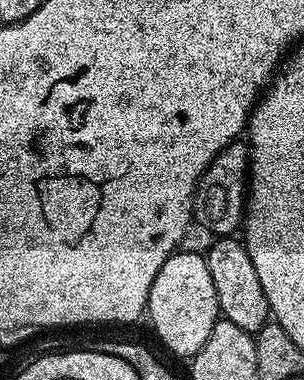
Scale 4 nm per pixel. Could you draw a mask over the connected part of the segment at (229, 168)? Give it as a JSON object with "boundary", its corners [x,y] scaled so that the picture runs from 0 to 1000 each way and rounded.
{"boundary":[[[813,376],[750,379],[691,426],[645,492],[638,579],[711,626],[763,626],[793,608],[809,566],[816,468],[822,461],[822,389]]]}

